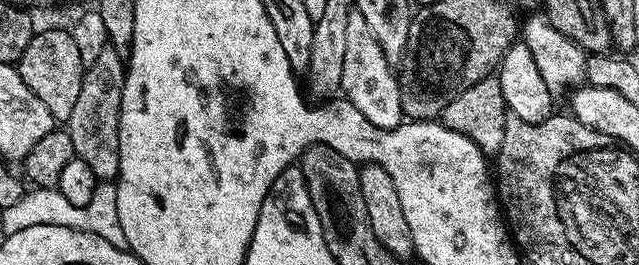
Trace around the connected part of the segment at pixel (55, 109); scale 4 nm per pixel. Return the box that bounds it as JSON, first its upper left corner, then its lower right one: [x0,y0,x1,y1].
[18,28,86,122]

